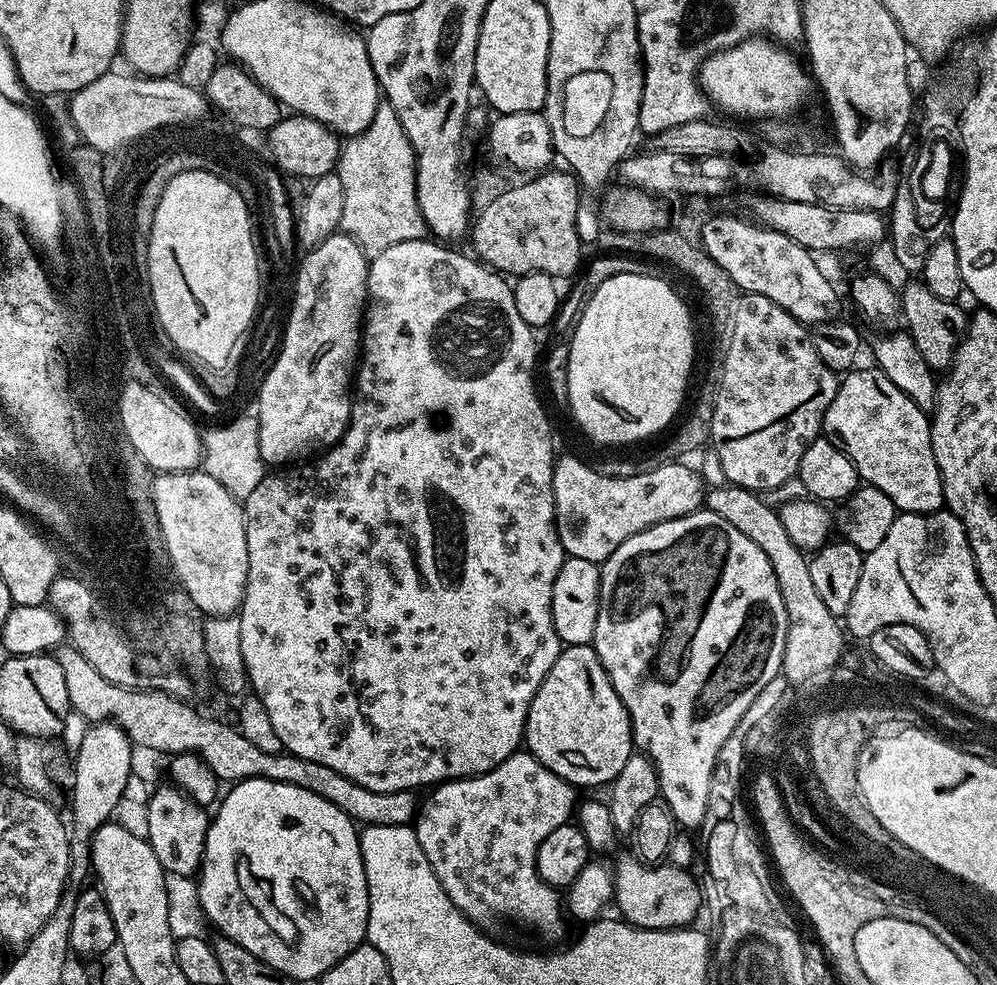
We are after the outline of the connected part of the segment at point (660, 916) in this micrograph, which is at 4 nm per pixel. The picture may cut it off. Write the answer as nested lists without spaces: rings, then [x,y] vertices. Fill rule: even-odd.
[[[628,854],[625,860],[614,864],[614,904],[620,907],[620,912],[627,923],[638,928],[687,928],[700,912],[700,888],[692,877],[691,871],[671,866],[653,866]]]

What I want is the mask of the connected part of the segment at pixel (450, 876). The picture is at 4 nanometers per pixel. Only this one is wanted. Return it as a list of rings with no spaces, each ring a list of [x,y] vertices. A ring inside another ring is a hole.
[[[517,750],[497,768],[480,776],[465,776],[463,780],[446,780],[435,785],[427,793],[428,801],[419,805],[414,831],[422,846],[422,854],[426,854],[431,871],[450,902],[454,902],[459,912],[477,925],[484,926],[487,920],[513,920],[524,928],[533,928],[544,940],[556,940],[564,932],[566,908],[561,893],[538,874],[536,859],[538,846],[546,842],[550,824],[552,828],[557,828],[573,819],[578,808],[578,792],[565,780],[556,780],[556,800],[548,804],[548,780],[550,773],[542,762],[538,762],[527,750]],[[548,812],[552,816],[560,816],[554,817],[548,824]]]

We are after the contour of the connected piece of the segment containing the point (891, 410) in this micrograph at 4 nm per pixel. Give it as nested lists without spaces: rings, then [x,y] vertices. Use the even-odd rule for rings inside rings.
[[[857,367],[837,383],[834,402],[830,402],[824,415],[822,436],[838,446],[838,450],[842,450],[850,462],[854,462],[861,481],[867,487],[882,490],[882,494],[886,494],[886,498],[890,498],[890,502],[894,502],[900,512],[927,514],[945,507],[940,471],[934,462],[929,417],[921,408],[914,406],[914,402],[910,402],[910,398],[906,398],[906,394],[902,394],[902,390],[898,390],[898,386],[894,386],[894,382],[890,382],[890,378],[886,378],[886,374],[882,374],[879,368]]]

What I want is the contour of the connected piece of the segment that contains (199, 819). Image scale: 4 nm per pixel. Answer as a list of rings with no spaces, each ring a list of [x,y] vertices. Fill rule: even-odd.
[[[165,782],[160,789],[156,788],[151,793],[147,808],[149,830],[146,839],[154,854],[158,854],[158,862],[164,867],[164,871],[195,877],[204,859],[206,834],[210,823],[209,813],[207,816],[197,801],[171,782]]]

